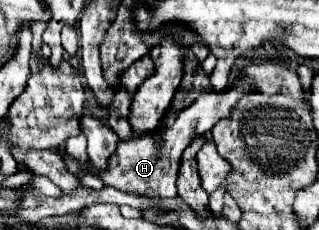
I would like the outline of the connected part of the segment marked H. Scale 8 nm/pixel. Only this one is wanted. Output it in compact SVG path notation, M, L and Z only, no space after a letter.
M237 78L235 84L227 86L225 90L217 92L217 90L203 90L199 94L199 98L187 106L185 110L181 110L181 114L175 116L173 122L169 122L169 128L165 130L165 136L161 136L163 144L161 148L157 148L153 136L139 136L139 138L131 138L131 140L121 140L117 144L117 150L113 152L113 156L107 162L107 168L97 168L91 160L87 160L85 164L81 164L77 158L73 158L71 154L67 154L63 148L57 148L61 160L65 162L67 170L71 174L79 174L79 172L89 172L97 178L103 180L105 186L113 186L117 190L129 192L129 194L137 194L137 196L145 196L145 198L175 198L177 196L177 172L179 172L179 160L181 160L181 152L189 146L189 142L195 136L201 136L205 132L209 132L209 128L213 128L213 124L217 124L217 120L223 120L231 114L231 108L247 94L253 94L255 86L251 78Z

